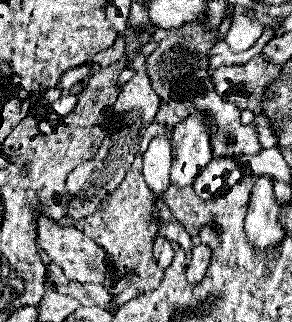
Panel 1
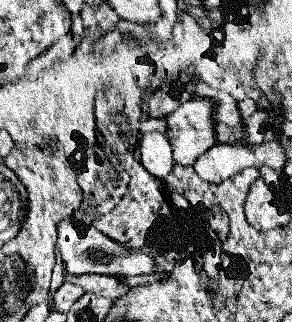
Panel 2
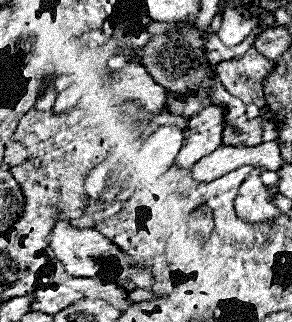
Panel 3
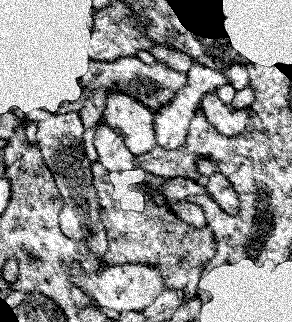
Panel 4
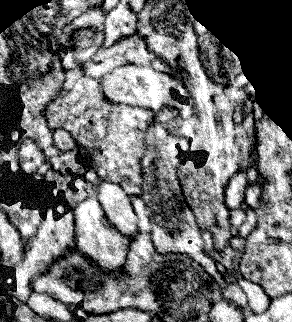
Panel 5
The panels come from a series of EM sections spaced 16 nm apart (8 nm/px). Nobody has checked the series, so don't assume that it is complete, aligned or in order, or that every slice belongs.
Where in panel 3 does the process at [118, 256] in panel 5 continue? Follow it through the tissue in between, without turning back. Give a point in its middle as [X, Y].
[204, 134]

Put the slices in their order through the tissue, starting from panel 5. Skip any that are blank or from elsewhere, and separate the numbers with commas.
5, 4, 1, 3, 2

